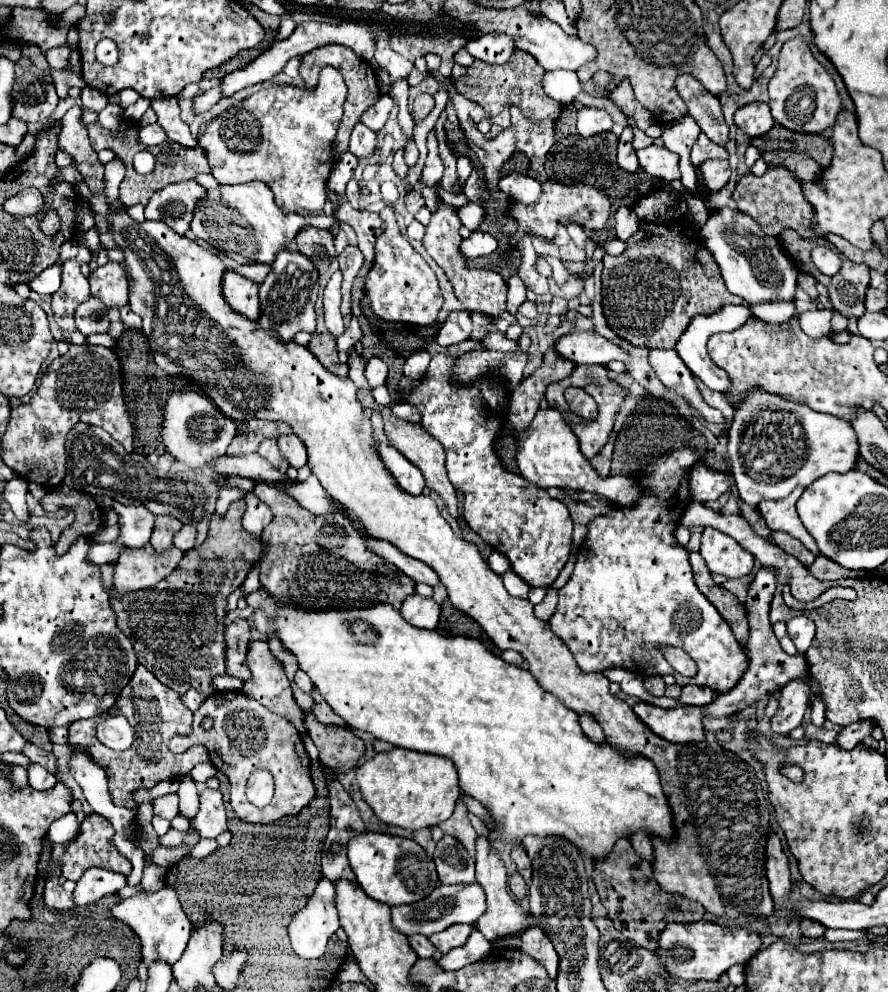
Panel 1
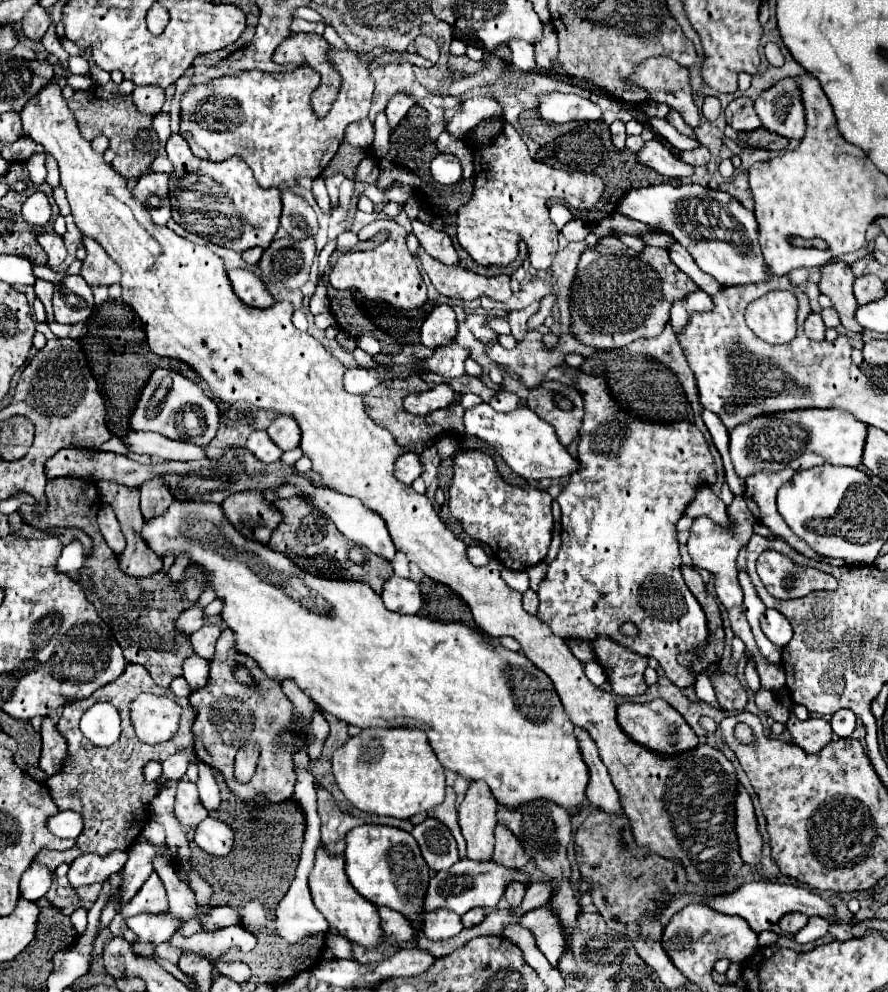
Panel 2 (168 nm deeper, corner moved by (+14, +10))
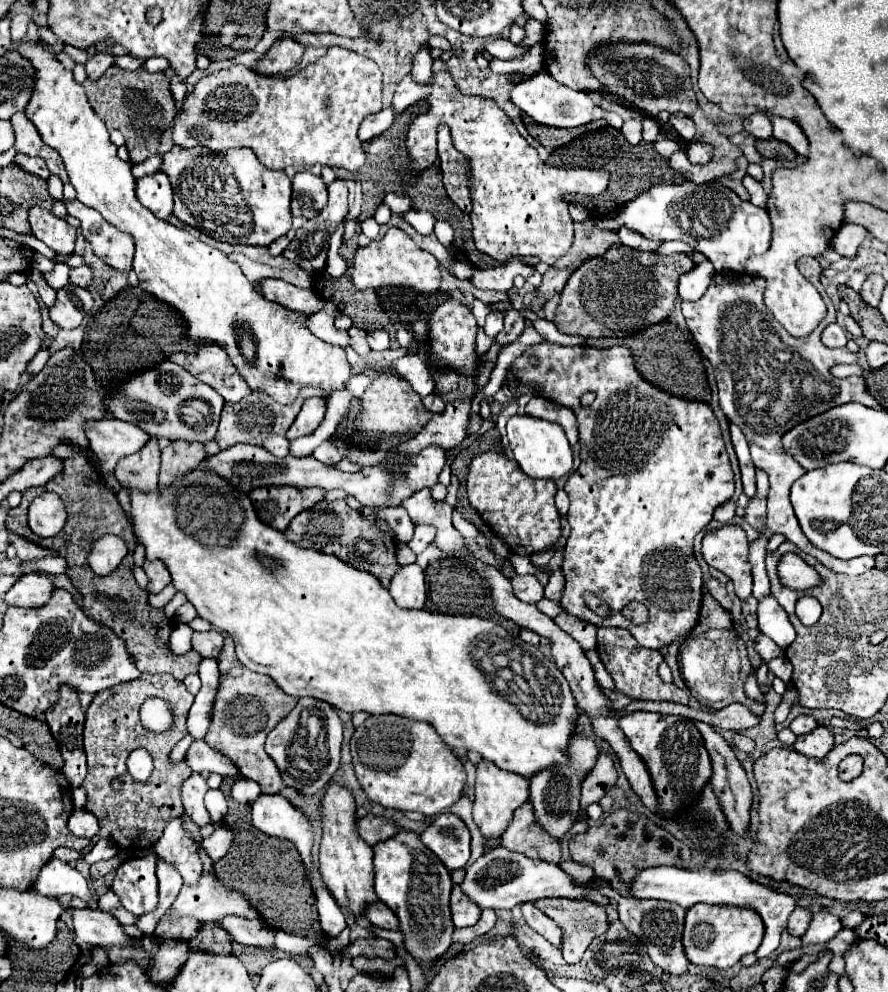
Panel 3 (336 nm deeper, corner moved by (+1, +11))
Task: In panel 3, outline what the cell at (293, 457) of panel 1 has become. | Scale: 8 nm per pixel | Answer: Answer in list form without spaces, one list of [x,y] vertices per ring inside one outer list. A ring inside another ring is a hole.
[[[309,397],[309,399],[305,399],[305,403],[303,403],[295,423],[287,431],[287,439],[297,439],[297,437],[313,433],[319,427],[319,423],[323,421],[323,415],[325,415],[325,401],[323,401],[323,397]]]

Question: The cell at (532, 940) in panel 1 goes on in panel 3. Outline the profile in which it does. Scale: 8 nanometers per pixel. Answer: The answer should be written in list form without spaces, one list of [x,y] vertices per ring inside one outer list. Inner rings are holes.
[[[539,899],[533,903],[537,909],[541,909],[547,917],[551,917],[561,929],[563,929],[563,947],[561,953],[567,963],[579,963],[585,949],[589,943],[597,937],[603,935],[609,929],[607,913],[601,905],[593,901],[573,901],[573,899]]]

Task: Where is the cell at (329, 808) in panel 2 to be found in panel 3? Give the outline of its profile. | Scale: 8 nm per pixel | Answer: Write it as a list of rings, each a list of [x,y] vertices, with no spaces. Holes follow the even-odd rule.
[[[367,815],[359,819],[357,825],[359,825],[359,835],[365,839],[367,845],[375,845],[379,841],[391,839],[395,831],[399,831],[399,825],[395,825],[391,819],[375,817],[375,815]]]

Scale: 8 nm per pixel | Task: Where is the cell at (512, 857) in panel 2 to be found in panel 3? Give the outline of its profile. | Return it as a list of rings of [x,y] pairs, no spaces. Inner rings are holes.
[[[525,801],[525,805],[515,811],[515,817],[511,819],[511,825],[503,833],[501,841],[509,851],[523,853],[531,859],[543,859],[551,863],[561,861],[561,843],[549,837],[539,821],[535,821],[531,801]]]

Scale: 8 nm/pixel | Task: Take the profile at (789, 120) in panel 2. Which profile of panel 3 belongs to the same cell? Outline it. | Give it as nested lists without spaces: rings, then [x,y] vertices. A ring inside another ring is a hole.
[[[773,115],[771,123],[773,123],[773,137],[775,139],[787,143],[799,157],[807,157],[809,143],[807,143],[807,137],[803,135],[801,127],[795,121]]]

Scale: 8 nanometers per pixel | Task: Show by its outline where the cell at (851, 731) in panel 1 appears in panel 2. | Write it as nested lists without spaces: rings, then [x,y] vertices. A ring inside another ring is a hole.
[[[795,703],[788,706],[790,718],[786,728],[792,734],[794,744],[804,748],[806,752],[820,752],[830,740],[832,740],[832,726],[824,718],[808,718],[808,720],[798,720],[793,714]]]

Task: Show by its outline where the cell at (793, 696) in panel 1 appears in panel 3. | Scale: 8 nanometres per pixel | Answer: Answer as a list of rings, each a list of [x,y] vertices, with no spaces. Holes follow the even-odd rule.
[[[801,715],[801,717],[797,717],[797,719],[789,725],[789,729],[791,729],[795,735],[807,735],[807,733],[811,733],[813,729],[817,729],[817,721],[815,721],[815,719],[809,719],[807,715]]]

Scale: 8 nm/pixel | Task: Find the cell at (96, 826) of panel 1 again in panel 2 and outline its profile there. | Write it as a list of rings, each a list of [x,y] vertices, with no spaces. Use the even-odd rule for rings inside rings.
[[[128,664],[126,670],[110,684],[98,688],[90,698],[86,700],[74,700],[68,702],[64,706],[64,712],[60,716],[58,722],[58,732],[66,738],[68,742],[68,756],[66,762],[62,764],[62,770],[54,776],[50,776],[46,780],[50,794],[58,806],[58,810],[72,810],[78,812],[84,818],[84,830],[82,834],[76,838],[76,846],[64,852],[58,850],[40,850],[34,858],[34,862],[46,866],[50,872],[54,872],[60,864],[70,864],[72,860],[76,860],[82,854],[98,854],[98,856],[106,856],[114,850],[122,850],[126,852],[138,838],[138,834],[144,830],[146,820],[150,816],[150,800],[156,796],[161,790],[161,786],[156,786],[154,782],[144,782],[142,776],[142,768],[150,762],[150,760],[166,760],[170,754],[176,754],[180,750],[192,748],[194,746],[194,738],[192,738],[192,722],[194,722],[194,710],[188,704],[188,698],[175,697],[175,701],[181,707],[180,728],[174,734],[172,740],[168,740],[164,746],[148,746],[144,742],[138,742],[138,736],[134,734],[134,726],[132,722],[126,718],[126,710],[130,706],[130,702],[142,694],[166,694],[168,698],[174,698],[174,694],[168,688],[160,688],[150,674],[146,674],[144,666],[134,666]],[[96,702],[110,702],[122,718],[122,736],[120,740],[110,746],[110,748],[98,748],[92,746],[84,734],[78,728],[80,716],[84,714],[84,710]]]

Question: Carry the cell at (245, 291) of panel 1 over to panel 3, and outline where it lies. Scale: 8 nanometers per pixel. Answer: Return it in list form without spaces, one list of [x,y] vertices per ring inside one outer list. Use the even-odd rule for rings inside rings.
[[[265,279],[261,281],[263,297],[267,301],[279,303],[289,311],[303,313],[303,315],[315,315],[325,307],[325,299],[317,295],[311,289],[301,289],[291,283],[285,283],[281,279]]]

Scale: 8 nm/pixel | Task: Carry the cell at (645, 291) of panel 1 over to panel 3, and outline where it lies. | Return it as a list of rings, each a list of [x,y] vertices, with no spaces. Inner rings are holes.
[[[613,247],[605,255],[595,257],[587,263],[583,263],[565,283],[565,289],[561,293],[561,301],[557,307],[557,313],[553,317],[555,327],[561,333],[567,335],[581,335],[581,337],[627,337],[631,333],[639,333],[639,329],[645,329],[649,325],[661,323],[671,317],[673,303],[677,299],[677,279],[681,273],[687,273],[693,269],[693,261],[683,253],[673,255],[659,255],[659,253],[645,253],[635,251],[631,247]]]

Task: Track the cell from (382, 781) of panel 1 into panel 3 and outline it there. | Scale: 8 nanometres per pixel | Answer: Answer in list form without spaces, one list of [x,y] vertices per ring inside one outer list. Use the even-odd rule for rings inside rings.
[[[369,715],[351,737],[355,775],[367,797],[383,807],[439,815],[459,801],[467,781],[461,759],[443,745],[429,723],[397,715]]]

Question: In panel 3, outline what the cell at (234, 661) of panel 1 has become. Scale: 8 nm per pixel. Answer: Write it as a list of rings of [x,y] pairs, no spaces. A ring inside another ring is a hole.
[[[207,631],[207,633],[193,633],[193,649],[203,655],[203,657],[211,657],[217,659],[221,647],[223,647],[223,635],[219,631]]]

